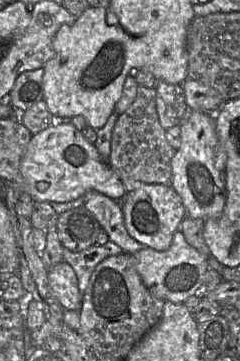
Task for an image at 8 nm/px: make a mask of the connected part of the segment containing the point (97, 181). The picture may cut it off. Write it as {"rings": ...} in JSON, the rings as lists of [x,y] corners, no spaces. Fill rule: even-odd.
{"rings":[[[54,123],[33,134],[20,162],[19,187],[35,201],[69,202],[94,190],[123,201],[127,189],[117,173],[72,123]]]}

